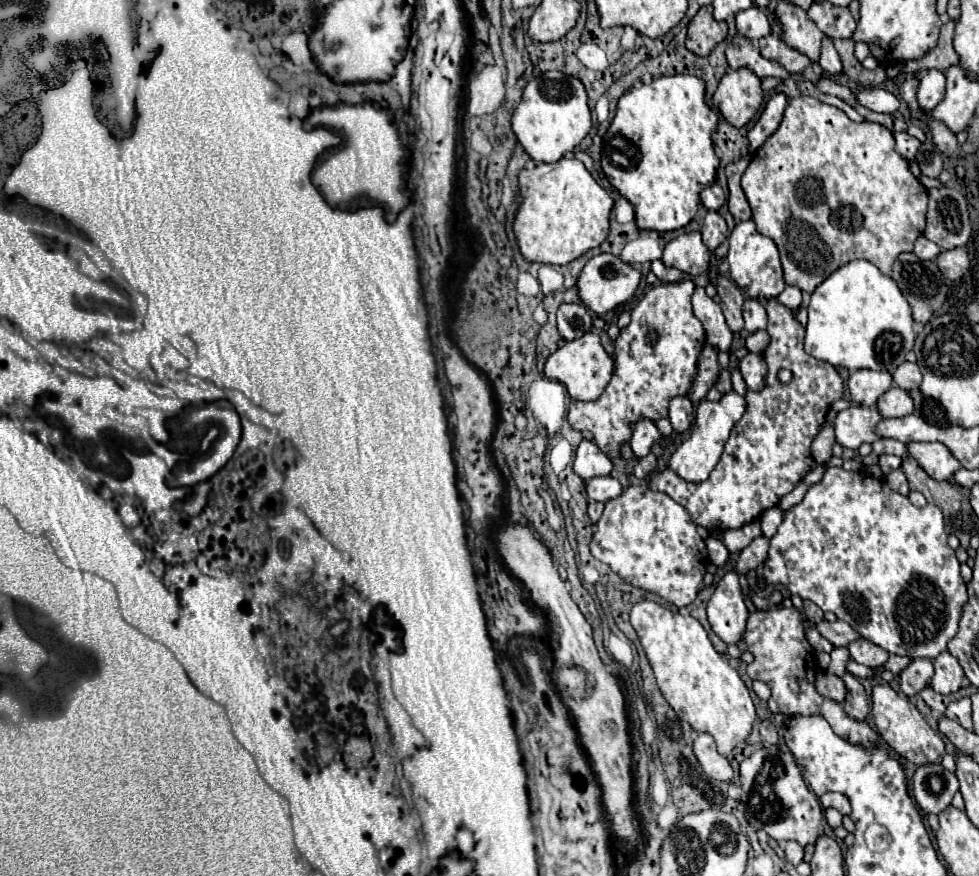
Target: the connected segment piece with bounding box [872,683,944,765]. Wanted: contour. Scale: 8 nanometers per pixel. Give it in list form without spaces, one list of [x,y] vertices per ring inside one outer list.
[[[880,683],[872,689],[872,717],[880,737],[904,759],[914,765],[934,763],[944,755],[944,741],[940,733],[936,733],[926,719],[918,713],[918,709],[900,693],[896,693],[888,683]]]

